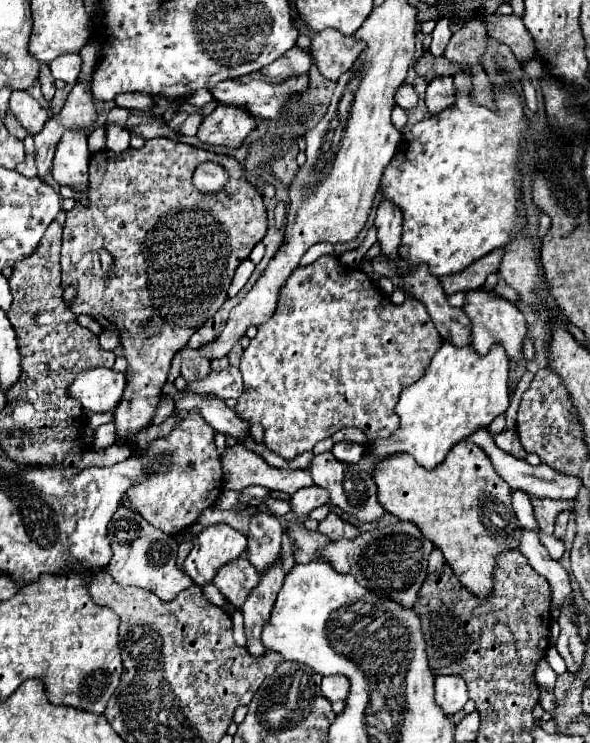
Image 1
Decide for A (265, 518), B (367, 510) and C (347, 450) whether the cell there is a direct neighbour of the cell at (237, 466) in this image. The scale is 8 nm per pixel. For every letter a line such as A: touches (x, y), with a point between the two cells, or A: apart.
A: apart
B: touches (310, 475)
C: apart

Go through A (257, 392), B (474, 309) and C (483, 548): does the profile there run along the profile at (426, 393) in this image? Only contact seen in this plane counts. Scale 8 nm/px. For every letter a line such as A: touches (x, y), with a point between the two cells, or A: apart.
A: touches (400, 395)
B: touches (490, 349)
C: touches (416, 461)

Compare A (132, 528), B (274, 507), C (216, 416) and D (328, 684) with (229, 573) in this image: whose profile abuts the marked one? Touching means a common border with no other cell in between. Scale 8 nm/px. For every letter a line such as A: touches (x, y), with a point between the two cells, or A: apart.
A: apart
B: apart
C: apart
D: apart

